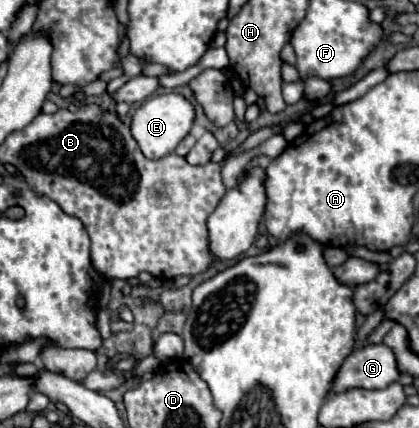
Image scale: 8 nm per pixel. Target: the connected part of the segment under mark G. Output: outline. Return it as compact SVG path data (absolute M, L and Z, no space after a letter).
M384 343L380 345L366 345L362 349L352 351L346 361L342 363L334 385L332 393L340 393L352 387L360 389L384 389L390 383L398 381L400 371L396 365L394 351L386 347Z

